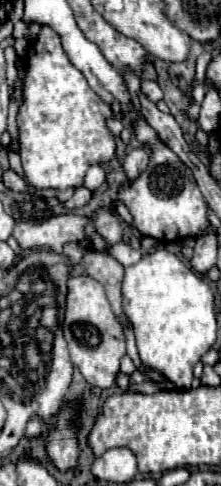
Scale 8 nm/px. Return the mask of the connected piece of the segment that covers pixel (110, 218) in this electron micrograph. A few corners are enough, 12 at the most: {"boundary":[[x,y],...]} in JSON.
{"boundary":[[111,208],[93,216],[97,232],[107,246],[121,240],[123,230]]}

